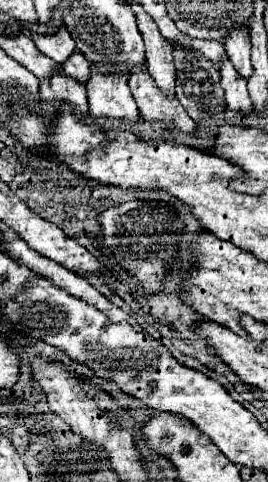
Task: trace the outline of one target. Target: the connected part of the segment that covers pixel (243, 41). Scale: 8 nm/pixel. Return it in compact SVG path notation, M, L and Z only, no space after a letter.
M232 30L228 38L224 38L224 48L240 72L242 78L250 78L252 74L252 64L250 64L250 32L244 30Z

